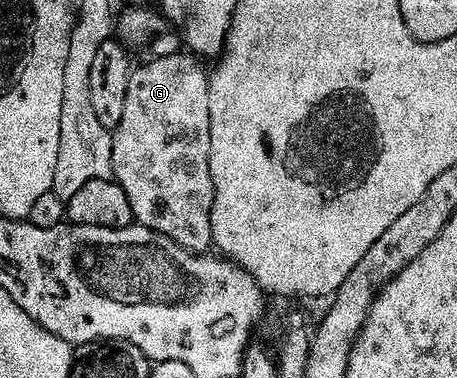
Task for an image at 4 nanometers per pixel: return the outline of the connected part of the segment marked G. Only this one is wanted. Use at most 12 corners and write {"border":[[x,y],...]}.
{"border":[[209,70],[131,71],[114,181],[135,222],[213,246]]}

